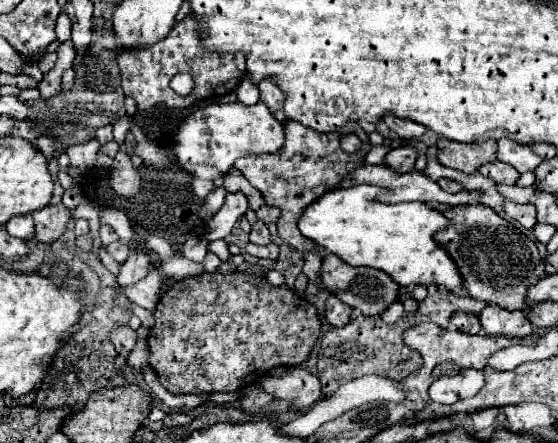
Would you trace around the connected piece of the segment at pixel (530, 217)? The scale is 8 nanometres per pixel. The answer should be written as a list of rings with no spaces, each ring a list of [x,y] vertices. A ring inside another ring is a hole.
[[[504,201],[504,211],[508,217],[516,219],[522,227],[526,229],[532,229],[536,225],[536,211],[534,211],[534,205],[532,203],[514,203],[514,201]]]

